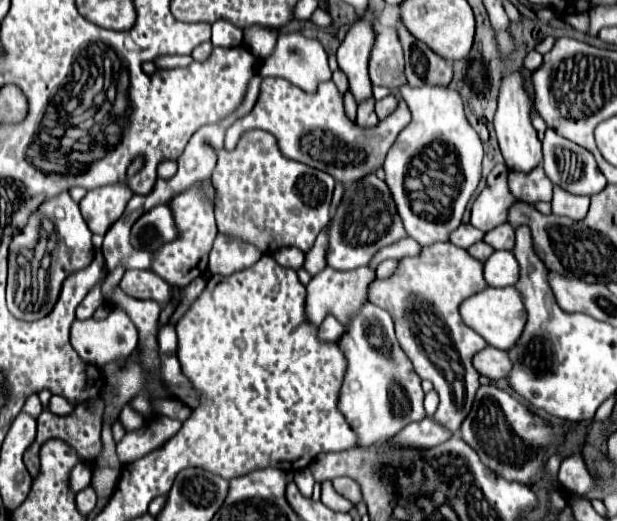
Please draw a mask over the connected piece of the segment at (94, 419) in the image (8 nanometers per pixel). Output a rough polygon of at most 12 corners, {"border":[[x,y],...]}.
{"border":[[103,402],[77,406],[67,416],[43,410],[37,438],[23,456],[39,472],[39,448],[65,440],[83,462],[101,452]]}

